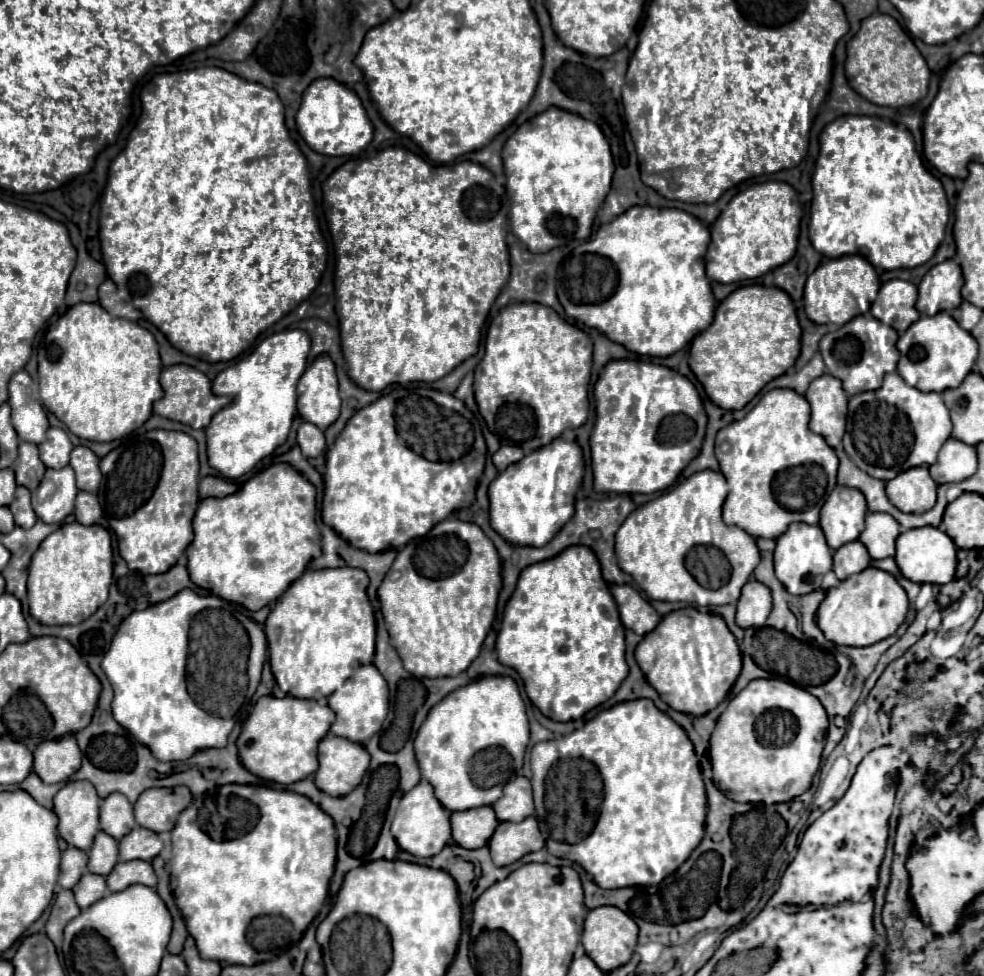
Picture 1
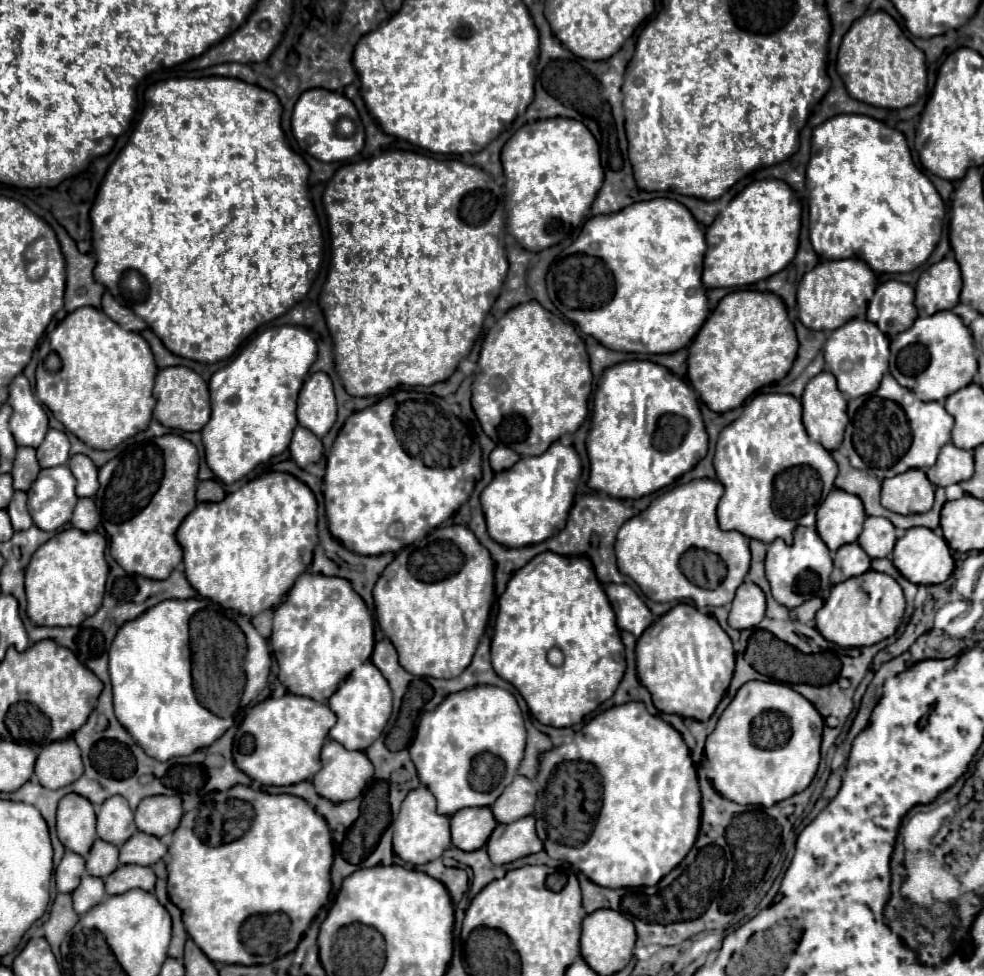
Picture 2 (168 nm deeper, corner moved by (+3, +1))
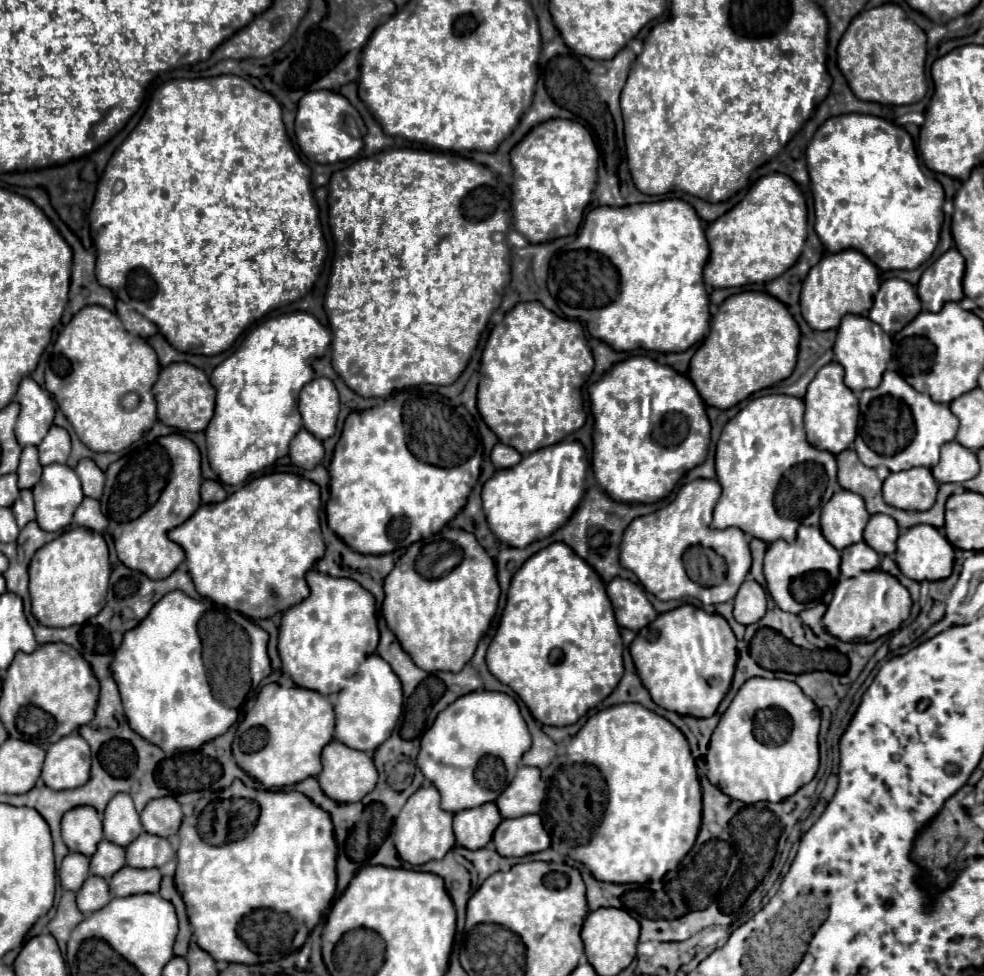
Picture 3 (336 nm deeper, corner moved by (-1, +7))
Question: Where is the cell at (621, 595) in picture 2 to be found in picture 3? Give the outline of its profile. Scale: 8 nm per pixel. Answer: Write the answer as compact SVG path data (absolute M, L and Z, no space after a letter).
M623 578L611 580L607 584L607 594L613 602L615 618L623 628L639 632L651 620L657 618L657 612L653 610L651 602L645 596L645 590L631 580Z

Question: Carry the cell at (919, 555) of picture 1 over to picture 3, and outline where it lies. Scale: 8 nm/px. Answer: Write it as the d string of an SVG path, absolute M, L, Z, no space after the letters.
M919 524L909 530L905 530L897 540L897 552L895 562L899 570L911 578L911 580L943 580L951 576L953 570L953 546L947 542L947 538L929 524Z

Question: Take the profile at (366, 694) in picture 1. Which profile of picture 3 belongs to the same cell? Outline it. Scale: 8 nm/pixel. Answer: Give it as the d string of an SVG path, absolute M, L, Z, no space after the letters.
M377 648L373 654L365 656L363 664L357 666L355 674L345 680L345 686L339 692L335 704L335 740L361 752L373 752L381 742L391 736L391 730L399 720L403 706L401 682L393 674L391 666L381 656L377 656L376 650Z

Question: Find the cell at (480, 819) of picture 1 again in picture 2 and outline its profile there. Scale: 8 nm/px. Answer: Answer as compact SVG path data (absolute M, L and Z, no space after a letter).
M467 808L459 810L459 814L451 816L451 838L453 846L465 852L479 850L487 844L491 830L495 830L497 822L489 808Z

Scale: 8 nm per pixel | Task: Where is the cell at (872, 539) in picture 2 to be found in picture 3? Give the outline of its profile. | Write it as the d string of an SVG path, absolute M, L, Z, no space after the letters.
M887 514L871 516L871 520L863 532L863 540L879 554L893 554L897 536L899 536L899 528L897 528L895 520L891 520L891 516L887 516Z

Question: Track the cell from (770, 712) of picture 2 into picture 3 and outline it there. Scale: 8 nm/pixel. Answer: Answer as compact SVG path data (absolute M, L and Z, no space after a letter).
M749 678L711 736L707 778L733 800L749 805L777 803L793 796L817 774L819 720L819 708L795 682Z

